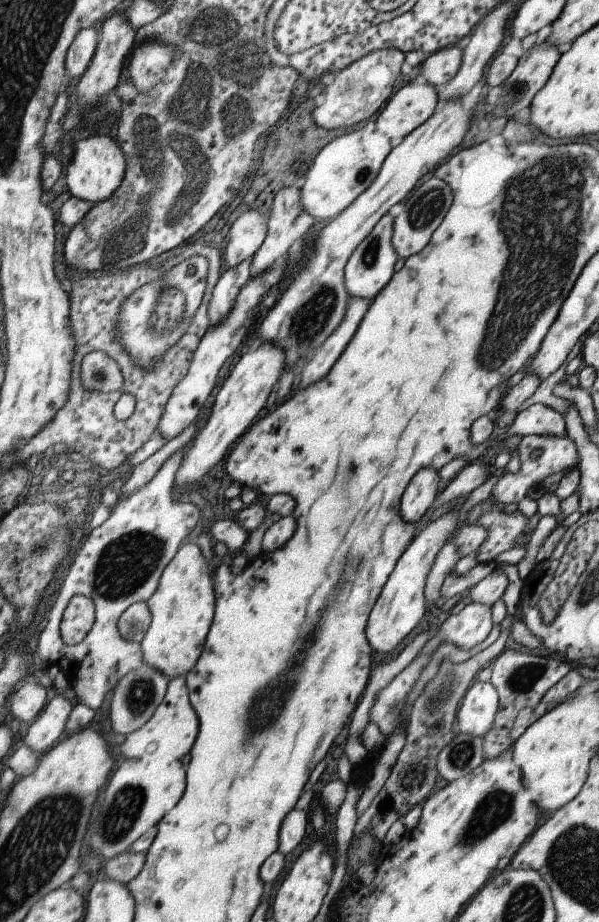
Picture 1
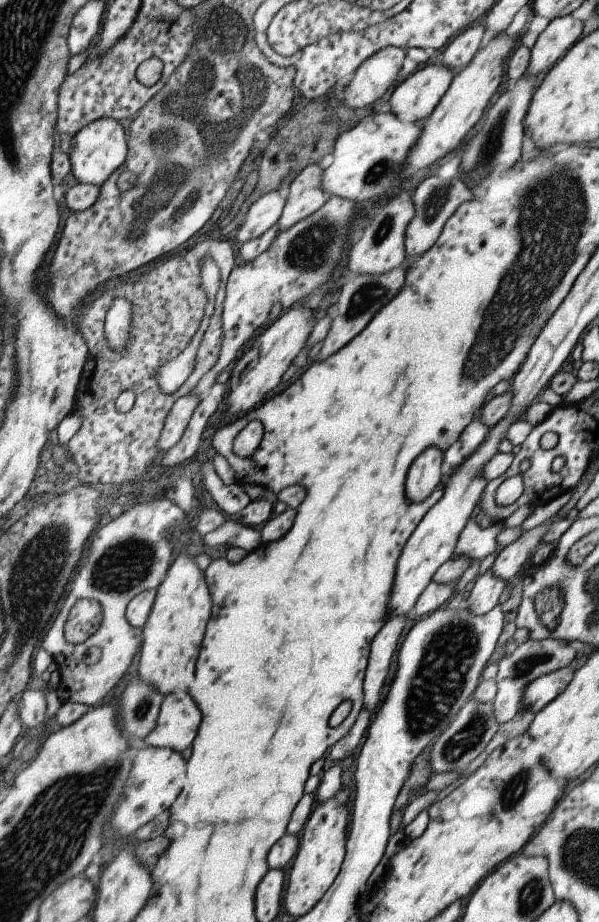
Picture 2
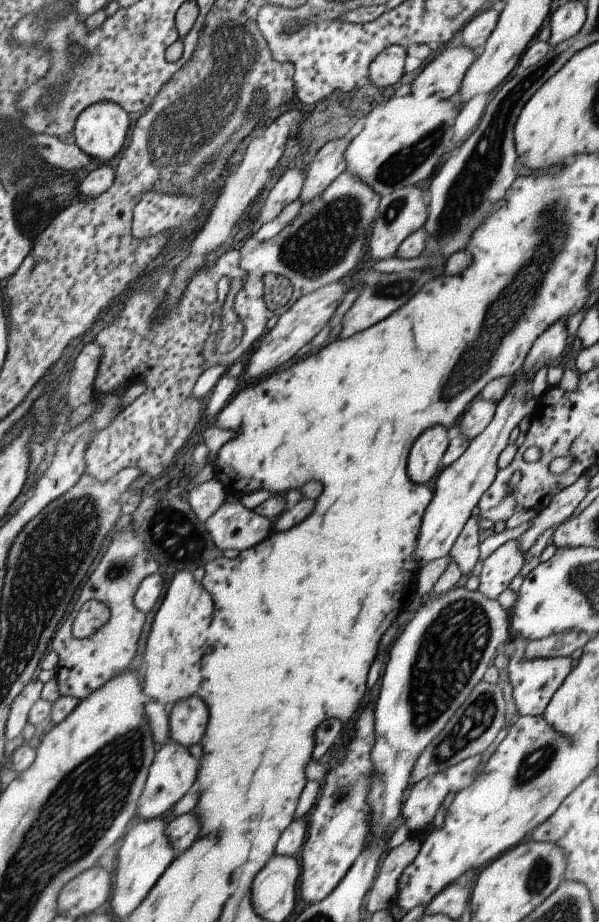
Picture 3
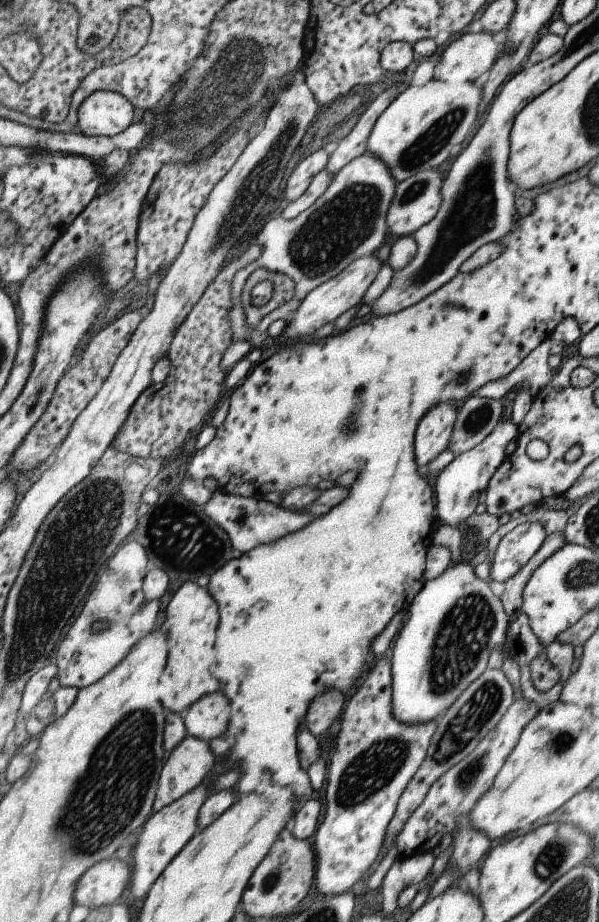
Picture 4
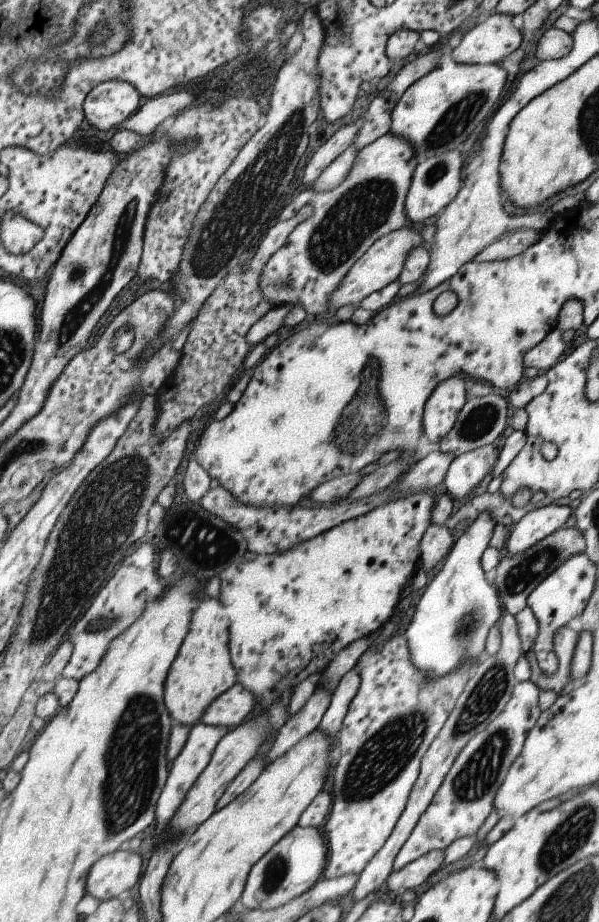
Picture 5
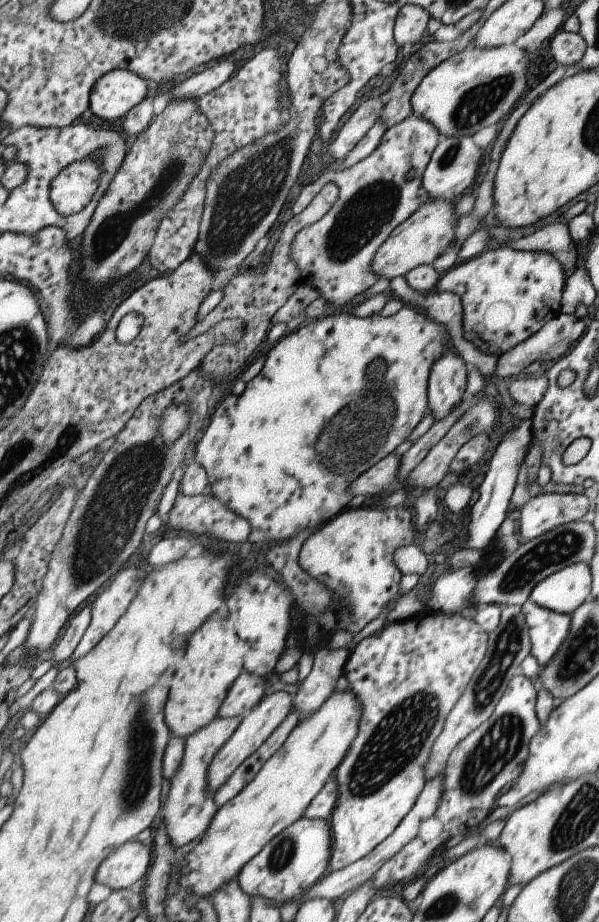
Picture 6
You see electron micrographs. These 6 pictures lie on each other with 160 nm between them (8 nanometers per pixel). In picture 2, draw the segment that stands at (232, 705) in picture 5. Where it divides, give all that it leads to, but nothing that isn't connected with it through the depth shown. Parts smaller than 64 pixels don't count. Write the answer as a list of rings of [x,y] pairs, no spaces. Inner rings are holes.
[[[188,691],[166,695],[158,718],[158,727],[145,742],[181,753],[192,746],[202,722],[202,709]]]

